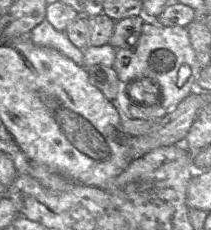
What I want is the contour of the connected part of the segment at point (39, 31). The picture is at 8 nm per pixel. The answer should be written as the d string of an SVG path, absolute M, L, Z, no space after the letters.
M47 20L33 28L28 37L34 45L56 49L77 65L84 65L84 50L77 48L65 32L57 31Z

